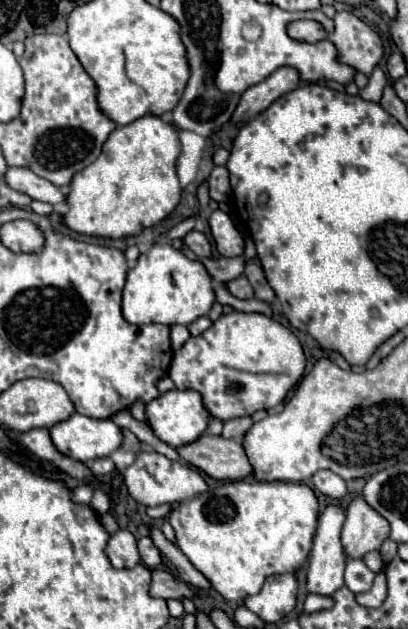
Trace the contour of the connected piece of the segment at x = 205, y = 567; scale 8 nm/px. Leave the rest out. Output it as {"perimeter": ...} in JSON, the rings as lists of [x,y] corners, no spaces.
{"perimeter":[[[233,481],[221,487],[209,489],[189,501],[179,503],[169,513],[169,523],[175,529],[175,541],[187,555],[191,565],[221,593],[227,601],[243,601],[249,595],[261,591],[265,577],[275,573],[295,573],[309,557],[313,535],[317,529],[319,503],[311,487],[305,483],[287,481]]]}

